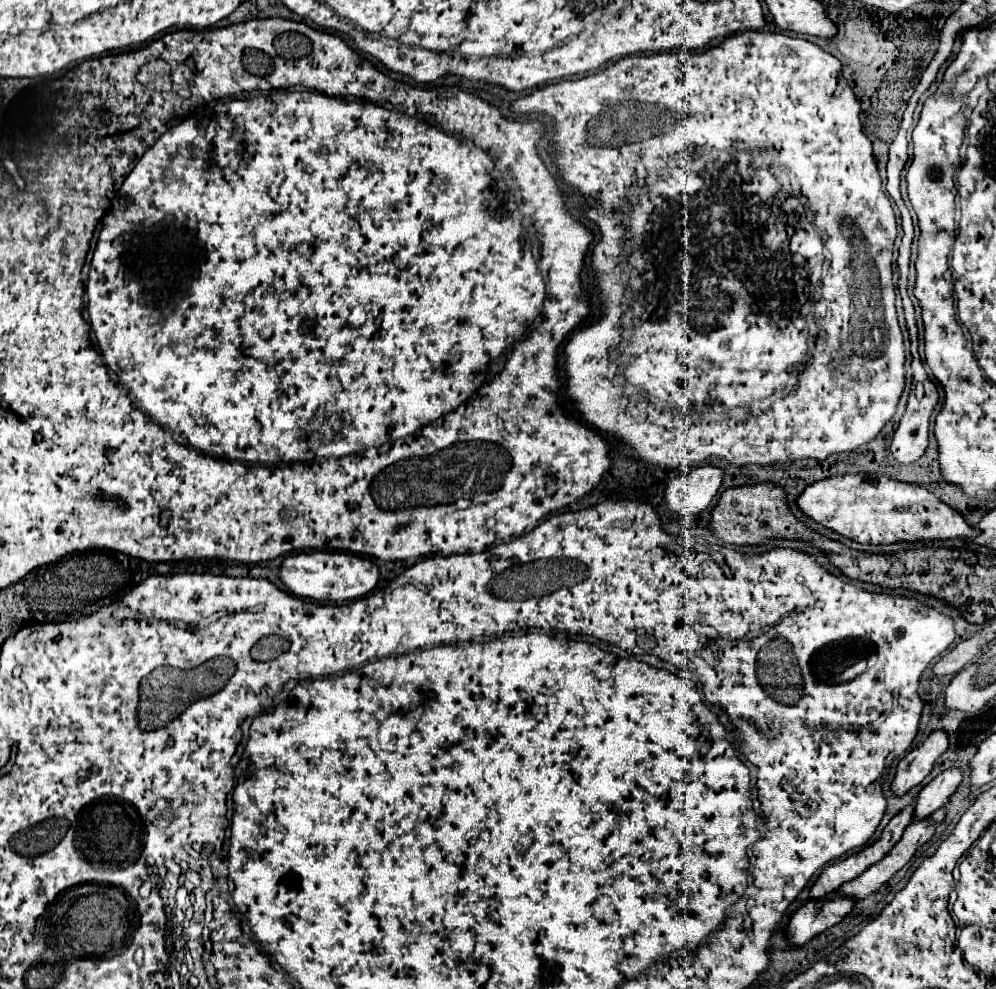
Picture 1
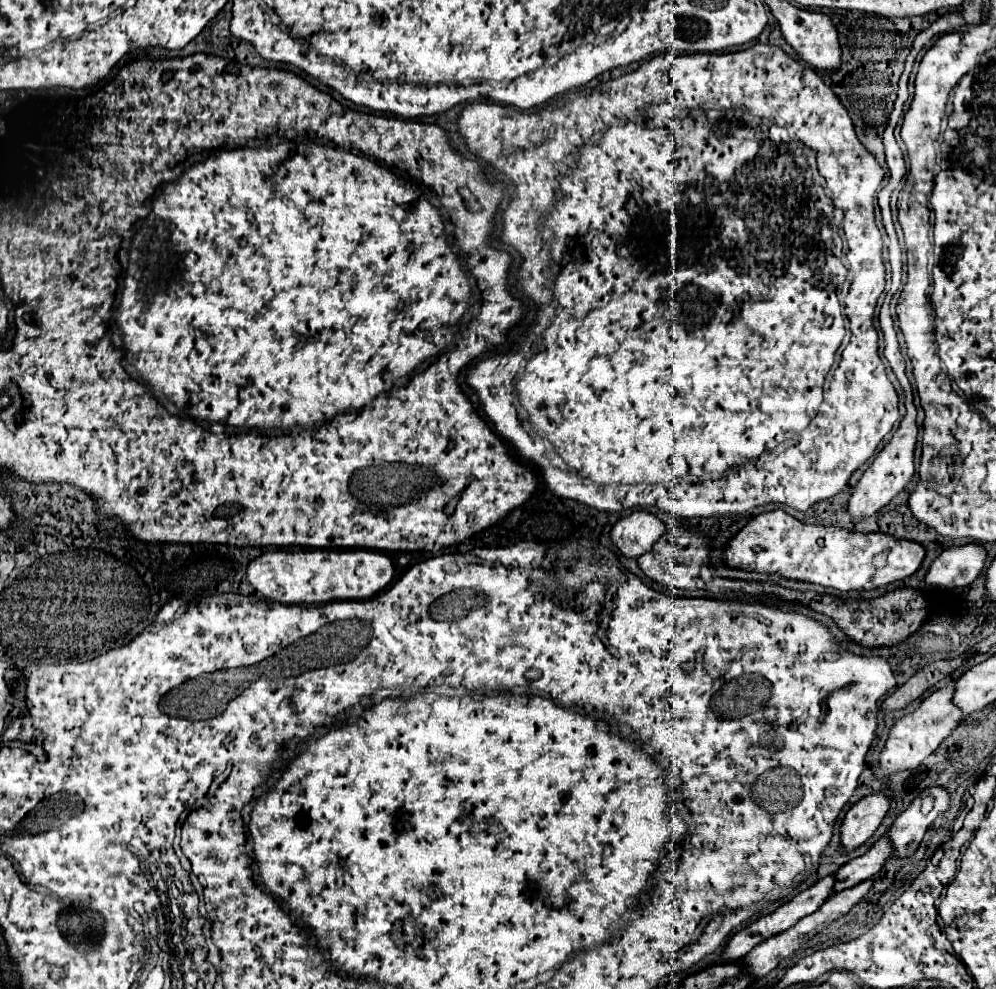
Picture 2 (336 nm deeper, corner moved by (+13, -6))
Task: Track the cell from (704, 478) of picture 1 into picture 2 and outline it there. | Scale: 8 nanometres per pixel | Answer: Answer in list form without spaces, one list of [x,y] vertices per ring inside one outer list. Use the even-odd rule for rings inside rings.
[[[635,510],[611,528],[611,542],[625,558],[639,558],[653,548],[663,532],[663,520],[649,512]]]

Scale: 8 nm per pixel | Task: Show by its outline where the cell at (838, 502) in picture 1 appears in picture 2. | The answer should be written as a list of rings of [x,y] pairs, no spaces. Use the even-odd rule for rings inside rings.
[[[783,510],[751,518],[725,546],[723,564],[747,572],[777,574],[787,580],[819,584],[839,592],[875,590],[911,576],[923,562],[925,550],[917,542],[895,540],[887,534],[859,534],[841,528],[809,526]]]

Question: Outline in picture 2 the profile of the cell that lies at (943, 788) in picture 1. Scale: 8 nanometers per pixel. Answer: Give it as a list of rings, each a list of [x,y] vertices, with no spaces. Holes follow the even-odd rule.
[[[883,836],[879,842],[875,842],[875,846],[871,850],[867,850],[861,858],[855,858],[851,862],[847,862],[845,866],[841,866],[833,878],[835,878],[835,886],[831,890],[829,896],[841,892],[841,890],[847,890],[863,880],[869,880],[873,874],[877,874],[883,866],[883,862],[891,856],[891,846],[889,846],[889,840]]]

